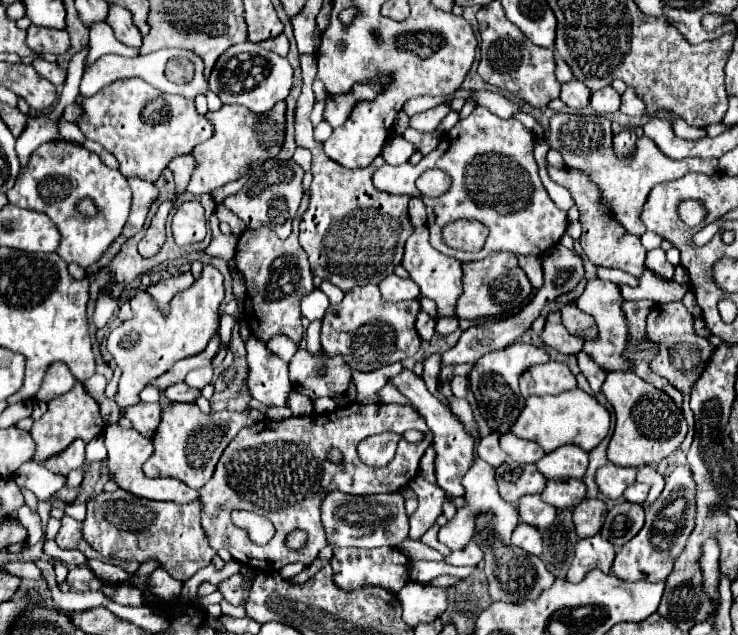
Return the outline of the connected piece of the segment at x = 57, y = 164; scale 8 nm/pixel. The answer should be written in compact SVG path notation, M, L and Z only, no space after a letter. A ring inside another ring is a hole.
M62 139L40 145L32 155L26 167L20 169L16 185L6 193L8 203L24 209L34 209L46 213L60 231L60 245L56 253L66 263L76 263L82 269L88 269L96 263L110 243L120 235L124 221L130 213L130 189L126 177L106 167L100 157L82 145L68 143ZM80 197L90 197L98 205L100 213L96 217L80 215L74 205Z

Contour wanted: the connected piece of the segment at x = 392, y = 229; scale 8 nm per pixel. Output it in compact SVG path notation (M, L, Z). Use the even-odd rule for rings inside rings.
M300 55L302 67L302 93L296 105L296 145L306 147L312 153L312 187L310 207L300 221L300 245L310 257L312 273L340 287L352 289L364 281L380 283L402 261L404 243L412 235L414 227L408 215L408 195L388 195L372 185L372 175L384 165L378 157L366 169L346 169L340 163L328 159L320 141L314 141L310 111L316 101L312 81L316 77L316 55Z

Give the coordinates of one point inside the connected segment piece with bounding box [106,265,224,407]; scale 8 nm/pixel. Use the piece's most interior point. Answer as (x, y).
(149, 344)

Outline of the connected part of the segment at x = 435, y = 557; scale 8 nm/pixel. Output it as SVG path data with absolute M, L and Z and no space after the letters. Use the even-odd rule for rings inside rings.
M404 539L398 549L406 553L408 559L424 559L424 561L444 561L444 555L440 555L436 549L424 545L420 539Z

